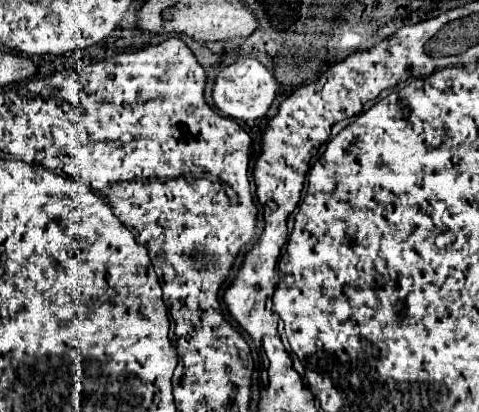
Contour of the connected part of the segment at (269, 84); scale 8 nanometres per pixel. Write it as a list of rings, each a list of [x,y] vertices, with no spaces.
[[[254,57],[240,59],[218,73],[212,97],[214,97],[216,107],[226,117],[232,117],[236,121],[254,121],[268,113],[268,109],[276,97],[276,79],[258,59],[254,59]]]

